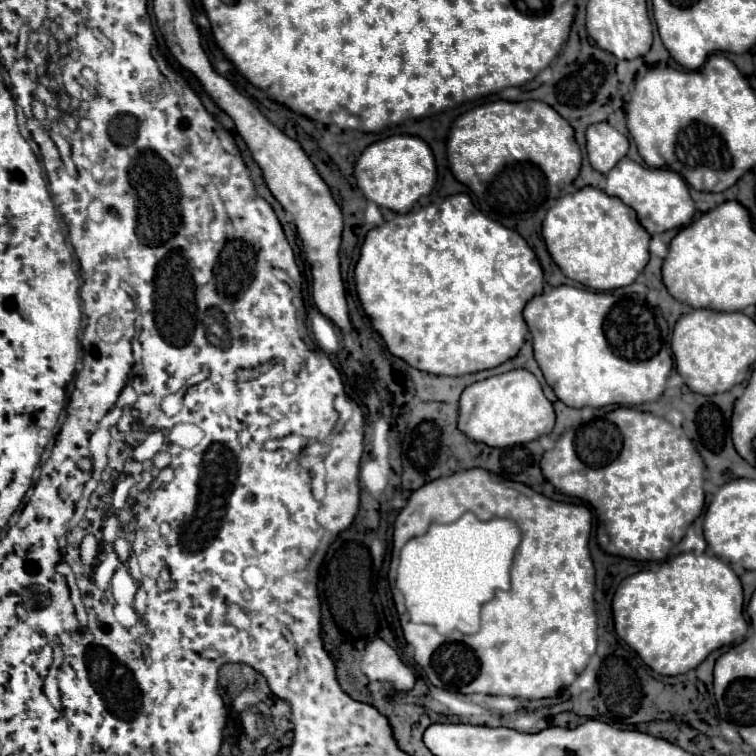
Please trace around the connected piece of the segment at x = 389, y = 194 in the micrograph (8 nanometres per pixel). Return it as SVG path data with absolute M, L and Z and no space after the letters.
M390 135L368 145L354 167L354 177L366 199L394 213L408 213L412 205L434 189L436 163L426 141L414 135Z

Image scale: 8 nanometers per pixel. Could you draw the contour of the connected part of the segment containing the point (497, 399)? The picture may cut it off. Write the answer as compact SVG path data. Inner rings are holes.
M514 369L472 383L464 389L460 397L458 427L470 439L490 447L512 447L550 433L554 429L554 409L544 397L538 379L526 369Z

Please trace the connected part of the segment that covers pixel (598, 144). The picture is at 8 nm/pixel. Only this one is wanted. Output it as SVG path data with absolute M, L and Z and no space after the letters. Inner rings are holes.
M596 123L586 129L588 161L598 173L608 173L628 153L628 139L608 123Z

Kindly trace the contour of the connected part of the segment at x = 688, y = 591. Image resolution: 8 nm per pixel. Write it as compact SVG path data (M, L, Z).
M680 553L652 568L626 577L612 599L616 633L642 657L642 661L660 675L680 675L696 669L712 651L730 645L736 635L746 635L748 623L742 617L744 593L738 575L728 563L714 555Z

